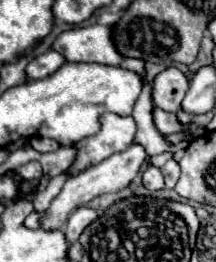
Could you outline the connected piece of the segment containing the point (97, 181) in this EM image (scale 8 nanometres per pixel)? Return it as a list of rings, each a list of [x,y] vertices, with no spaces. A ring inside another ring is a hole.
[[[130,145],[126,151],[120,151],[120,153],[114,153],[112,157],[104,159],[102,163],[78,173],[76,177],[68,179],[60,191],[60,195],[50,203],[50,207],[44,211],[44,215],[40,217],[40,227],[44,231],[60,231],[64,229],[64,221],[66,217],[76,211],[78,207],[82,207],[84,203],[92,201],[94,197],[102,195],[102,193],[114,193],[114,191],[120,191],[124,189],[126,185],[130,185],[130,181],[136,177],[142,161],[146,159],[146,153],[144,153],[144,147],[142,145]]]

